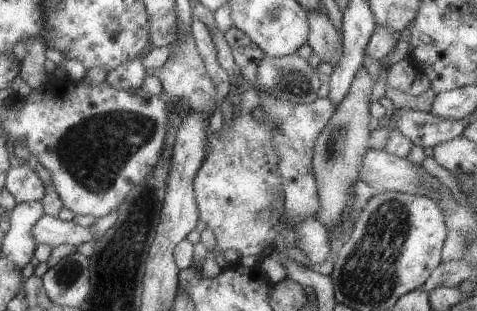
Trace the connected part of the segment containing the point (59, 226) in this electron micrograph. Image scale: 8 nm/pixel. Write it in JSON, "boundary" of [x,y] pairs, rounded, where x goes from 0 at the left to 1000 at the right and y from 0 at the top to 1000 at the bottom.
{"boundary":[[[92,688],[65,736],[67,765],[78,785],[103,788],[115,797],[122,788],[155,788],[176,778],[201,785],[187,730],[166,727],[149,711],[132,711],[107,691]]]}

